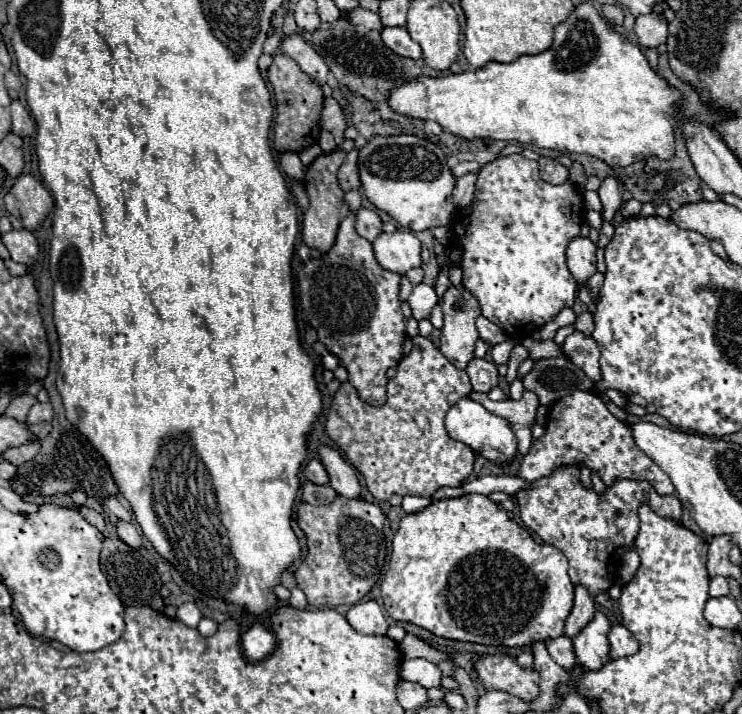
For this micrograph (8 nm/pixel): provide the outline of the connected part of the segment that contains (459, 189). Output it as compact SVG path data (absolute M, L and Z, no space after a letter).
M466 174L466 176L456 180L456 188L454 188L454 194L452 194L456 208L466 208L472 202L474 184L476 184L476 174Z

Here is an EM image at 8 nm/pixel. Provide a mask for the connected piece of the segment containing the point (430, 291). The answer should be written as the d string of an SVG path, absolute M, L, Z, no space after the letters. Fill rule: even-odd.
M426 284L414 286L414 290L412 290L410 298L408 298L408 304L410 304L412 316L414 316L416 320L428 318L432 306L436 306L436 292L434 292L434 288L430 288L430 286L426 286ZM424 290L426 290L428 298L424 298Z

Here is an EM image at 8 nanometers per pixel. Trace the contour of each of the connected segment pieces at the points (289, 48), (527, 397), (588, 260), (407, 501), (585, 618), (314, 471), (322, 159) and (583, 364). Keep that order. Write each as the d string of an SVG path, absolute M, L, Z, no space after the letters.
M298 34L284 38L280 50L290 56L304 74L308 74L308 78L320 86L326 84L326 76L328 76L328 66L324 64L324 60L320 58L320 54L316 54L316 50Z
M470 392L468 398L482 404L492 414L498 414L502 418L508 418L514 426L516 438L518 438L518 452L524 456L530 450L532 444L532 424L536 422L536 408L538 398L532 392L524 392L520 400L504 400L504 402L492 402L484 392Z
M574 238L568 244L568 268L578 284L584 284L596 272L596 244L590 238Z
M404 496L402 500L402 508L406 514L412 514L412 512L420 512L424 510L432 500L430 498L420 498L420 496Z
M576 586L574 608L572 608L570 616L566 618L564 636L574 638L594 618L594 612L596 612L596 606L594 606L594 600L588 594L588 590L584 590L584 586Z
M310 460L306 466L304 466L304 476L314 482L314 484L328 484L328 472L326 468L322 466L320 460Z
M334 150L332 154L322 154L318 156L306 170L306 182L304 182L304 188L308 192L308 198L310 198L310 208L308 212L304 214L304 222L302 222L302 240L310 246L310 248L316 248L320 252L328 252L336 240L336 230L338 230L338 224L344 216L350 214L348 210L348 204L344 202L344 192L342 188L338 186L338 168L340 164L344 162L344 152L342 150Z
M572 332L562 344L562 352L578 368L582 368L592 382L598 382L602 378L602 372L600 372L600 366L598 366L600 348L598 348L598 344L592 336L588 336L584 332Z

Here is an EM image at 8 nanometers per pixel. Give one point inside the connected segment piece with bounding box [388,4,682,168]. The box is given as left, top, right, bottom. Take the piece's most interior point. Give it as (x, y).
(592, 91)

